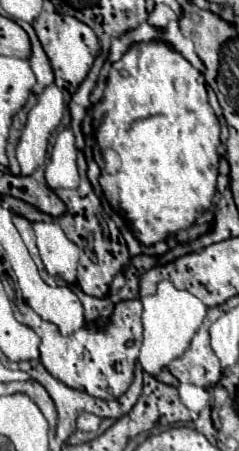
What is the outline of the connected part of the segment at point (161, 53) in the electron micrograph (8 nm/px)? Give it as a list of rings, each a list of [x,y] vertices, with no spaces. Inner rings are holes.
[[[140,42],[130,46],[120,62],[112,64],[102,102],[94,106],[96,144],[100,150],[118,152],[122,164],[116,174],[102,172],[100,186],[110,206],[126,218],[128,228],[142,246],[152,246],[168,236],[188,230],[196,218],[212,206],[218,178],[220,124],[208,104],[206,88],[198,82],[200,72],[176,50],[162,42]]]

